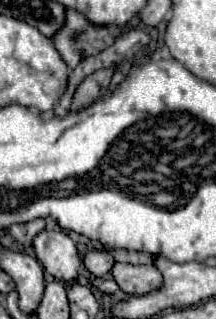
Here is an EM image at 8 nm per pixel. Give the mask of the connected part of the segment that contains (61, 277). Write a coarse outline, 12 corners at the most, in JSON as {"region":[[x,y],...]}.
{"region":[[41,230],[33,250],[59,282],[79,270],[75,242],[61,230]]}

